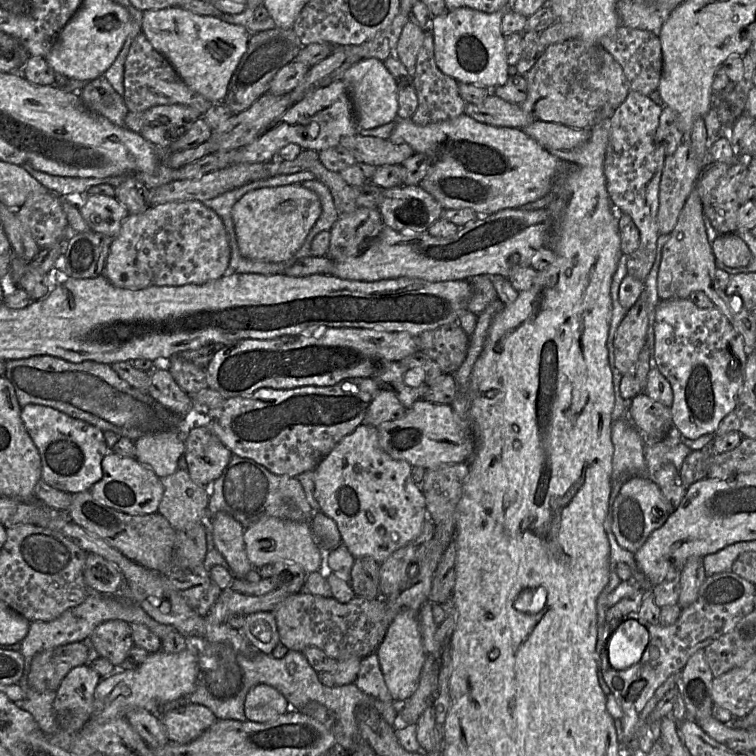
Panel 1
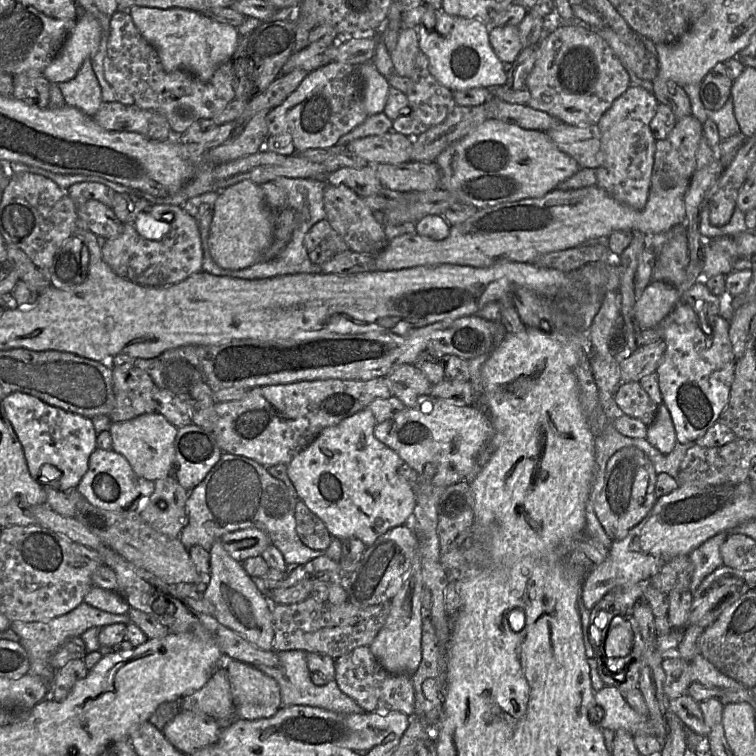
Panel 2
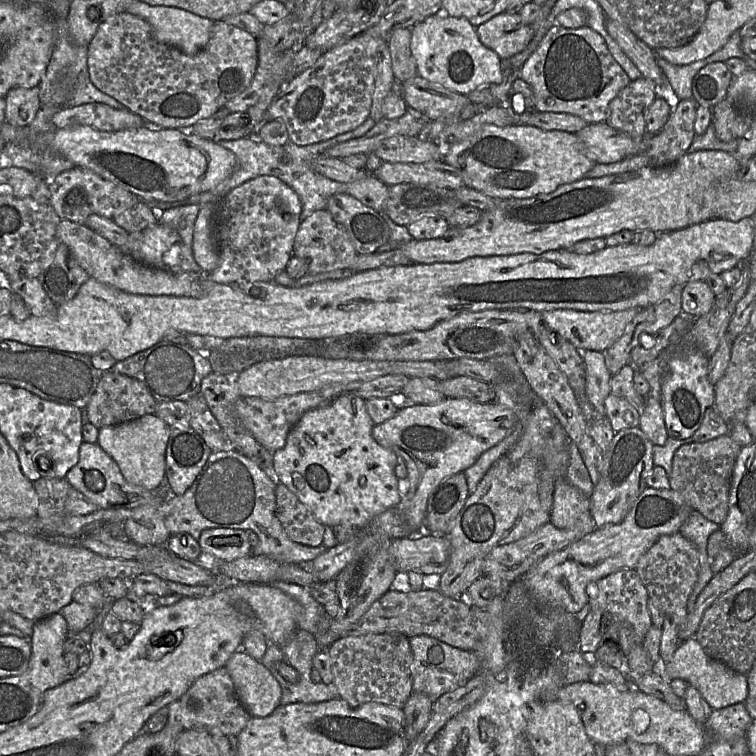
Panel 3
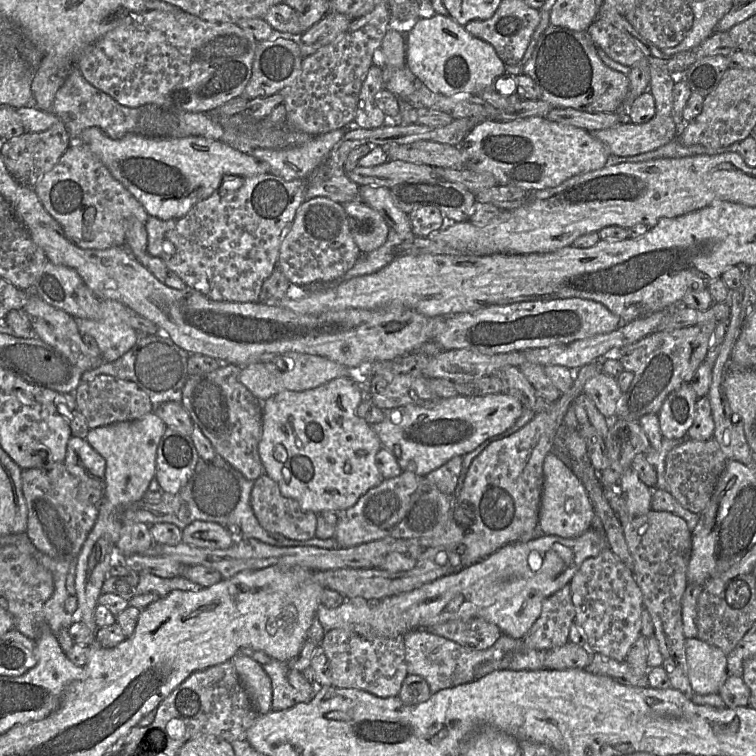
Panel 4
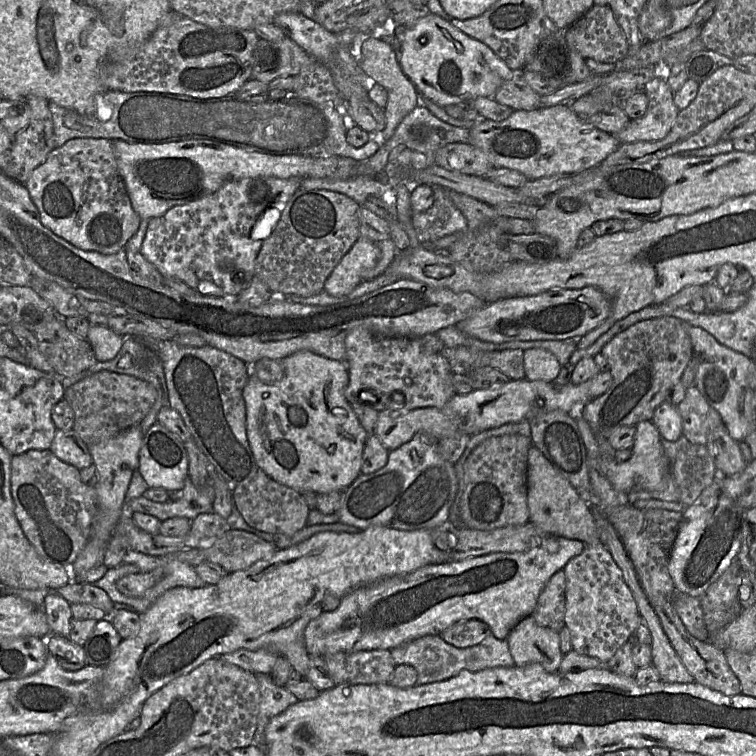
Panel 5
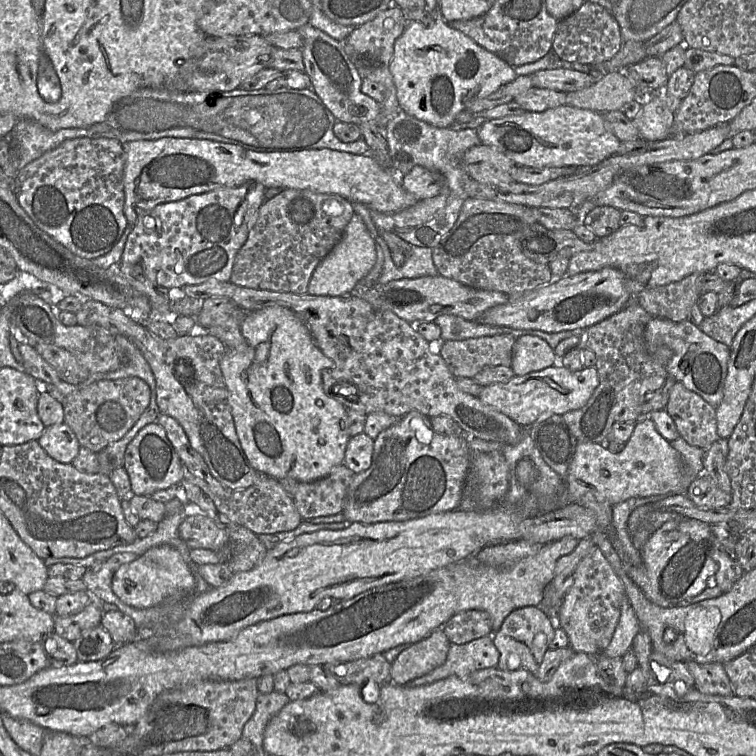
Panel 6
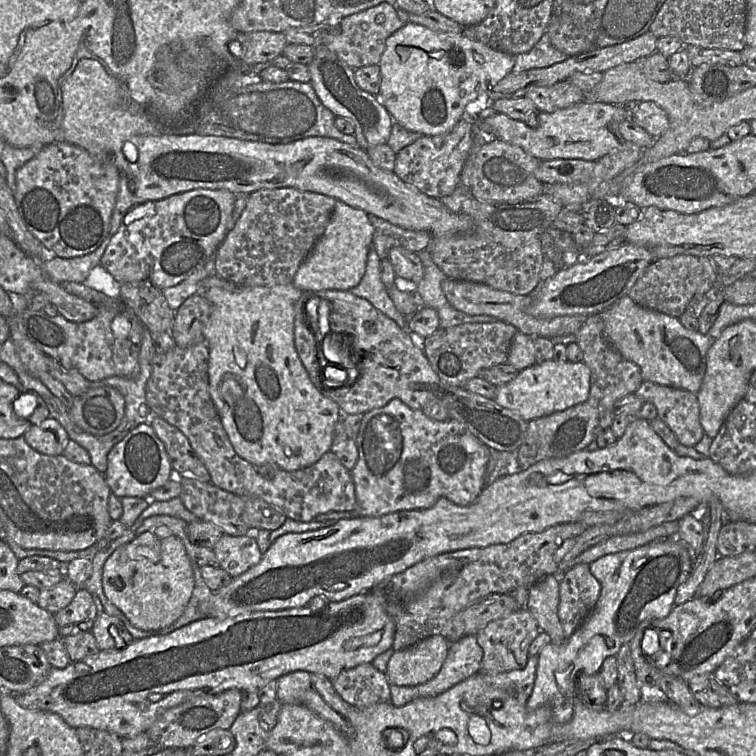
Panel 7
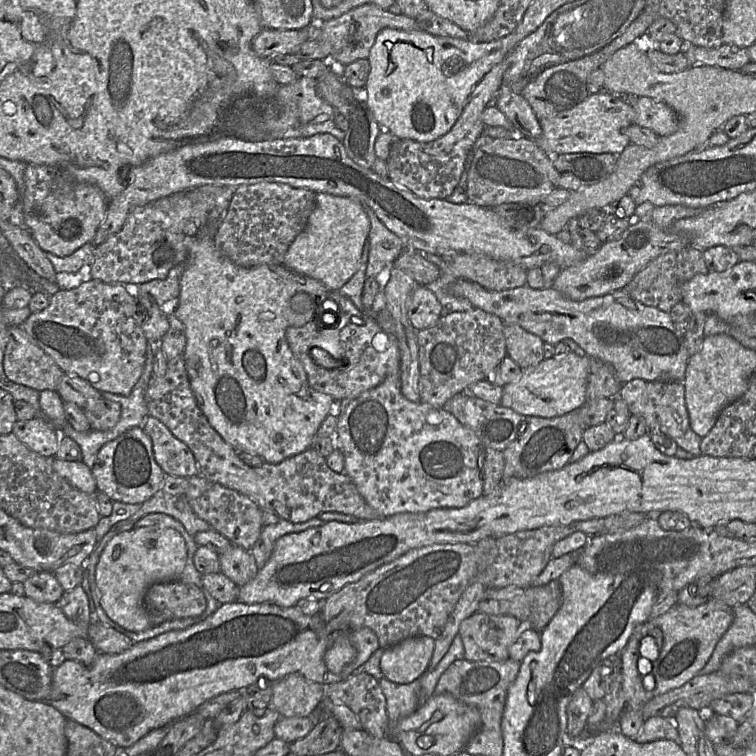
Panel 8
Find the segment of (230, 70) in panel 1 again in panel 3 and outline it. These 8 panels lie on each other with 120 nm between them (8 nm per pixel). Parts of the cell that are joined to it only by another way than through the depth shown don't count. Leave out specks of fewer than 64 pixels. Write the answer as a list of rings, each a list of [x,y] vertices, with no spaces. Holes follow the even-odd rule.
[[[134,1],[126,11],[148,22],[160,42],[189,56],[198,54],[207,46],[215,22],[184,9],[170,6],[152,6],[142,1]]]

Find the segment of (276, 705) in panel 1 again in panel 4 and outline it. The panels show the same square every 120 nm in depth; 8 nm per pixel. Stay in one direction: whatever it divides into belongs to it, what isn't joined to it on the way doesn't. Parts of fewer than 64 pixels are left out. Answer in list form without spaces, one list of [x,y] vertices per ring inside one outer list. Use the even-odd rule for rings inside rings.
[[[239,652],[230,660],[257,712],[266,714],[271,711],[272,684],[262,665]]]

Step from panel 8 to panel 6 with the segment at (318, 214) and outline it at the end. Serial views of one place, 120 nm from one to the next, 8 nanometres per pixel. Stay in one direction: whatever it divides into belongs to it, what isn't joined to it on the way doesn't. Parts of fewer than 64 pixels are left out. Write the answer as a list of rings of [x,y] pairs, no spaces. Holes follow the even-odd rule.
[[[354,214],[339,243],[321,260],[308,284],[308,293],[316,296],[342,297],[350,295],[355,286],[373,268],[376,262],[375,239],[362,219]]]

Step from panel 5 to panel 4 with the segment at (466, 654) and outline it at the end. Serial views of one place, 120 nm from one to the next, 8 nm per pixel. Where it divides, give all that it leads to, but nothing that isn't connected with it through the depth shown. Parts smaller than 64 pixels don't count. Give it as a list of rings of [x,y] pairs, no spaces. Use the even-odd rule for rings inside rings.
[[[427,629],[410,631],[403,635],[407,674],[419,675],[428,684],[432,694],[474,680],[474,672],[482,664],[502,658],[508,653],[522,653],[522,638],[502,634],[493,646],[485,650],[463,647]]]

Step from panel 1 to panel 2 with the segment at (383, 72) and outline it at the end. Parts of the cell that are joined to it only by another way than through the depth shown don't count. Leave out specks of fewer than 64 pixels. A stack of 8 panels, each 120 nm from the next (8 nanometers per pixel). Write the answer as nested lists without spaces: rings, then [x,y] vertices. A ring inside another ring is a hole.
[[[373,61],[361,64],[359,73],[364,106],[368,115],[382,113],[390,89],[389,79],[378,71]]]

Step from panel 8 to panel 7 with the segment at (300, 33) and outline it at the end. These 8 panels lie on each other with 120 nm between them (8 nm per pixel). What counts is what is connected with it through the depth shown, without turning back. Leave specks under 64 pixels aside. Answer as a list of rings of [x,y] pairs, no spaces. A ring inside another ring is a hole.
[[[256,31],[239,34],[237,41],[230,43],[230,50],[243,64],[256,66],[269,64],[287,44],[283,32]]]

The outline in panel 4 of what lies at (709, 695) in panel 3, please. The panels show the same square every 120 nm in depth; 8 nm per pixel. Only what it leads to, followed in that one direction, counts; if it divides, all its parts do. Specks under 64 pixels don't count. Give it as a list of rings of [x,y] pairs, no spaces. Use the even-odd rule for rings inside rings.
[[[699,638],[685,639],[688,674],[696,694],[718,694],[729,676],[727,655]]]

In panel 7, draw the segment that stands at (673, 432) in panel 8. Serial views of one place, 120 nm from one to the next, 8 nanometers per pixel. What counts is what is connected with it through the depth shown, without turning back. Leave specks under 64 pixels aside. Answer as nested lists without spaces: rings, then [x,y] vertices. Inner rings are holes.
[[[644,381],[634,394],[655,405],[657,417],[670,427],[681,444],[694,447],[705,436],[695,393]]]

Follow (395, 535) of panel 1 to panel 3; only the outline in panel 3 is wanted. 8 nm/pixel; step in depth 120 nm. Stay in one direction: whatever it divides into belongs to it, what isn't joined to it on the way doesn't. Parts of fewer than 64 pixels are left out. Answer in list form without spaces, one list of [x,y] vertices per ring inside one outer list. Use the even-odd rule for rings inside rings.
[[[343,395],[328,406],[306,412],[290,431],[285,446],[273,454],[274,469],[280,482],[325,526],[351,525],[358,531],[379,514],[398,506],[403,498],[395,474],[398,456],[374,439],[374,425],[363,398]]]

